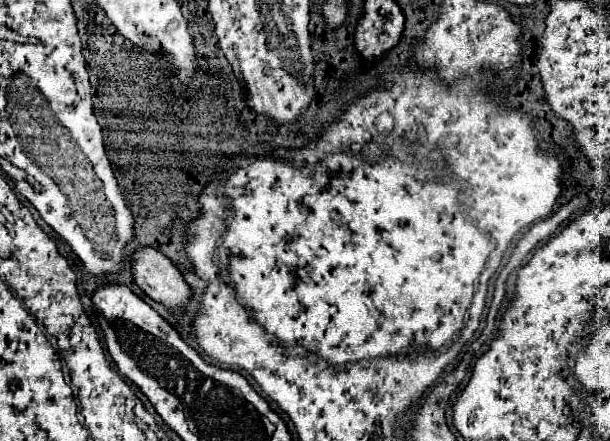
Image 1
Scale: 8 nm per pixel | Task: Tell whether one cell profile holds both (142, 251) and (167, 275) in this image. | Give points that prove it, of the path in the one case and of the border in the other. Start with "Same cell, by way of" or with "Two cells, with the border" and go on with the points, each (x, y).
Same cell, by way of (153, 268)

